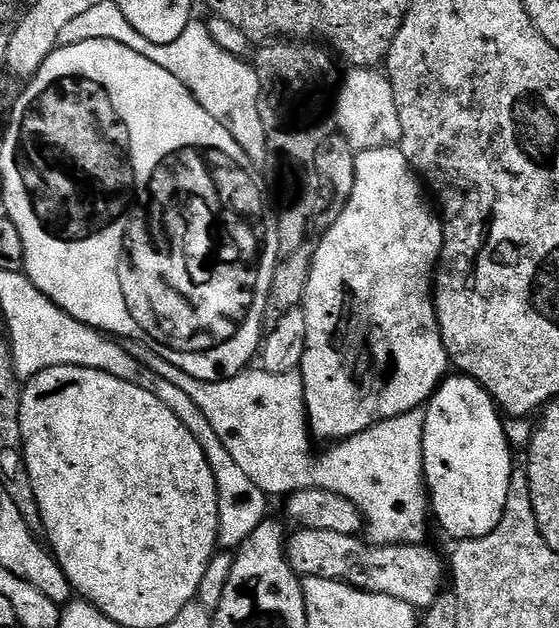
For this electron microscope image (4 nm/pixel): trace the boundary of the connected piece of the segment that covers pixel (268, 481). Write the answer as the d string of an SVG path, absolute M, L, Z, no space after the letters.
M134 340L124 341L127 354L131 354L143 366L147 366L159 378L167 378L171 386L179 386L199 410L211 422L211 430L219 434L219 442L227 448L227 454L267 494L281 492L300 492L303 488L322 488L331 490L331 494L340 494L347 502L355 505L363 517L363 532L374 545L383 544L420 544L426 538L425 523L431 520L431 505L425 486L425 467L423 466L423 430L425 429L425 408L419 407L402 416L379 422L365 432L334 443L330 452L316 456L309 449L311 433L305 414L305 391L302 388L300 375L297 372L271 374L264 370L246 370L229 380L196 380L191 374L171 366L159 354Z

